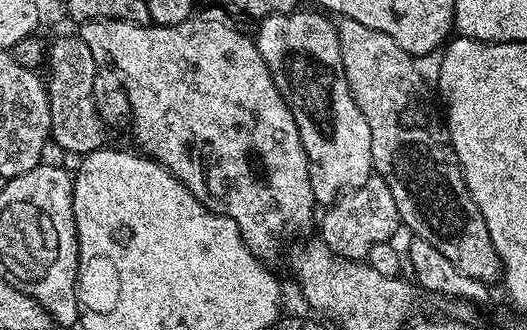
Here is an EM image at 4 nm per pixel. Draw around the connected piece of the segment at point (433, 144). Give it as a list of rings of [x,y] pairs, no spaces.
[[[339,16],[336,27],[348,86],[352,90],[356,106],[360,106],[360,114],[364,114],[364,119],[368,122],[368,130],[372,130],[374,172],[385,182],[388,190],[392,190],[399,221],[405,227],[407,224],[417,239],[432,242],[432,246],[436,246],[436,250],[440,250],[440,254],[444,254],[444,258],[448,258],[448,262],[452,262],[456,270],[468,274],[468,278],[482,280],[488,286],[493,285],[493,280],[497,281],[502,275],[502,259],[492,246],[484,214],[480,214],[464,182],[462,167],[450,144],[450,133],[443,117],[430,101],[431,89],[416,72],[414,57],[396,46],[396,42],[388,38],[388,34],[380,34],[380,30],[364,26],[364,22],[352,22],[352,18]]]

